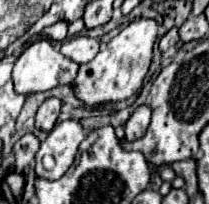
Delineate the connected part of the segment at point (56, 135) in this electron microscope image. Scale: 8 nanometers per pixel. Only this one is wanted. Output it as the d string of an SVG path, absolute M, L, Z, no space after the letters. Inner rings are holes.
M65 120L65 122L55 124L55 128L47 134L47 138L43 140L43 144L35 156L37 176L47 178L47 180L61 178L67 172L67 168L73 164L83 138L85 138L85 132L77 120ZM43 156L55 158L55 168L51 172L47 172L43 168L43 164L41 164Z

